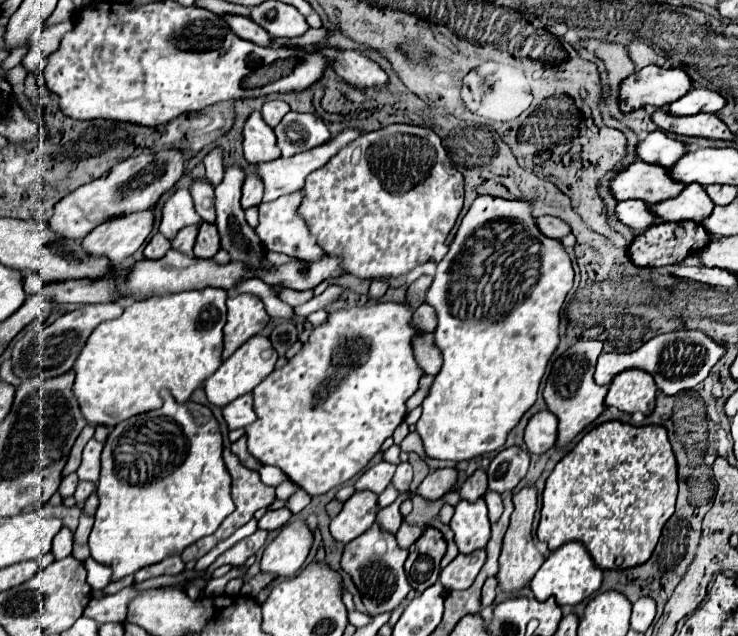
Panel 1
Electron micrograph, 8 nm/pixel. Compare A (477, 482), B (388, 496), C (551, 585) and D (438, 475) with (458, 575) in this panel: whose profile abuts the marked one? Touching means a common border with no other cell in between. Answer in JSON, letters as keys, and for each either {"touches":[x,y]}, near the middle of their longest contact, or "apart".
{"A":"apart","B":"apart","C":"apart","D":"apart"}

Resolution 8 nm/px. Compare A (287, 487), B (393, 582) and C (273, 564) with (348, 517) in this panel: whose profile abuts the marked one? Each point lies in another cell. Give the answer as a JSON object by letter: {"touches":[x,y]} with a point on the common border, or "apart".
{"A":"apart","B":{"touches":[361,534]},"C":"apart"}

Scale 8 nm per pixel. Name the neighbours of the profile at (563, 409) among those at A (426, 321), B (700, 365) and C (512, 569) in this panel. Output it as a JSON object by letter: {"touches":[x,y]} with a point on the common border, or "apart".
{"A":"apart","B":{"touches":[594,371]},"C":"apart"}

